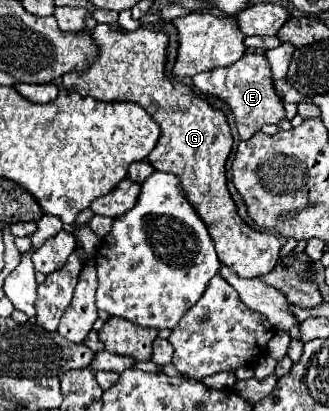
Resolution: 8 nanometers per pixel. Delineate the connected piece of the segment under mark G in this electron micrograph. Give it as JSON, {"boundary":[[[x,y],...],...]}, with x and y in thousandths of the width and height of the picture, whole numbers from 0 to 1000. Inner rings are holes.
{"boundary":[[[304,56],[280,75],[280,95],[292,100],[292,109],[304,109],[298,148],[286,148],[255,178],[201,178],[188,187],[195,217],[207,226],[237,226],[237,231],[255,231],[255,236],[267,231],[267,236],[286,236],[298,246],[407,246],[432,265],[444,265],[444,275],[456,275],[456,285],[492,314],[480,353],[450,377],[450,397],[474,416],[529,421],[547,436],[553,460],[565,470],[565,484],[578,489],[578,499],[590,504],[602,528],[632,552],[632,567],[638,567],[638,577],[657,596],[657,616],[663,616],[663,630],[675,635],[675,645],[705,650],[729,674],[790,674],[790,669],[815,664],[839,645],[857,596],[851,596],[839,572],[772,562],[723,528],[717,499],[711,499],[711,489],[693,470],[693,455],[687,455],[687,411],[681,411],[687,387],[705,367],[705,348],[711,348],[705,328],[699,328],[699,309],[687,299],[687,285],[669,270],[657,270],[650,260],[638,260],[571,207],[541,202],[535,192],[505,192],[498,148],[505,148],[511,90],[492,75],[450,75],[450,71],[426,66],[401,80],[389,80],[389,75],[371,75],[353,61],[310,61]]]}

